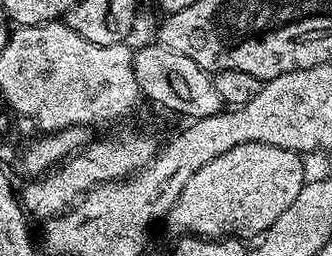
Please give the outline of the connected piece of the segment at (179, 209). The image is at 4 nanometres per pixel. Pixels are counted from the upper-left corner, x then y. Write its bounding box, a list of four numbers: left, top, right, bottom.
[167,142,307,240]

